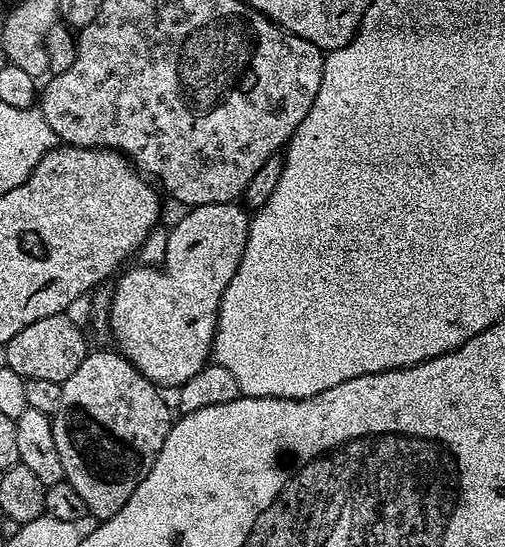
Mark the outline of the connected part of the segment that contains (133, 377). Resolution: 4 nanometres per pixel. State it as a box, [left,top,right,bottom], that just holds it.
[52,350,172,520]

